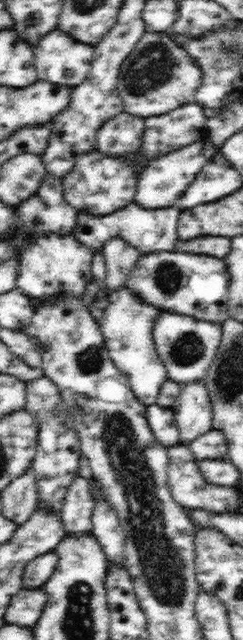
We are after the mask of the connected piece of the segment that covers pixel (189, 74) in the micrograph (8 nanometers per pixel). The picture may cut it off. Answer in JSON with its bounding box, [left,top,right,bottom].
[117,31,203,120]

